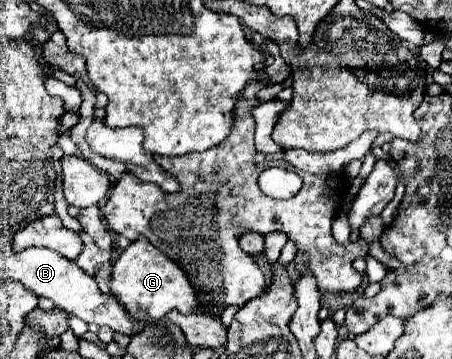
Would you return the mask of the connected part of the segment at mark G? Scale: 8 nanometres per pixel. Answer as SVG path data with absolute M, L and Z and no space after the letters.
M143 235L135 239L115 261L109 287L113 295L117 295L119 301L127 307L127 311L139 321L161 323L173 309L177 309L179 313L201 313L201 305L197 303L197 291L189 283L185 271L155 245L151 245Z

